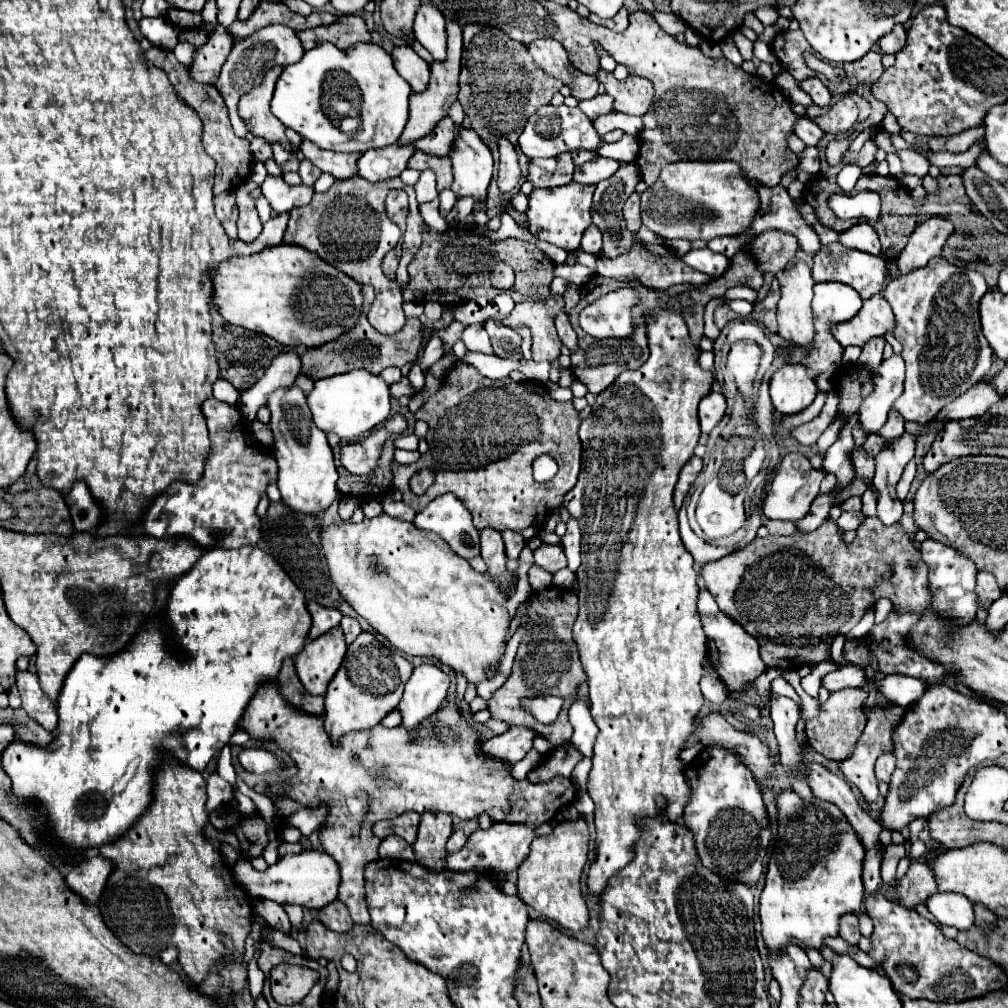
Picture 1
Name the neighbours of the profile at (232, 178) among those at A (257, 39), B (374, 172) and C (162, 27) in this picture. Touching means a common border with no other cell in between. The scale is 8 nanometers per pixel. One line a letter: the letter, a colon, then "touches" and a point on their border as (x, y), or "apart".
A: touches (227, 112)
B: apart
C: touches (162, 48)

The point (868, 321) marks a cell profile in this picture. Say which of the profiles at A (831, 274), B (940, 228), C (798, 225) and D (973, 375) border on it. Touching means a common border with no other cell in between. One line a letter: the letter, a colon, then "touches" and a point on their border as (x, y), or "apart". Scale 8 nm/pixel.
A: touches (873, 295)
B: apart
C: apart
D: touches (891, 310)

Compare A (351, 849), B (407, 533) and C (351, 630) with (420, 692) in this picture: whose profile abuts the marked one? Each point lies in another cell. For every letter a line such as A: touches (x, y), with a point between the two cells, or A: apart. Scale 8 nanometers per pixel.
A: touches (423, 721)
B: touches (435, 662)
C: apart

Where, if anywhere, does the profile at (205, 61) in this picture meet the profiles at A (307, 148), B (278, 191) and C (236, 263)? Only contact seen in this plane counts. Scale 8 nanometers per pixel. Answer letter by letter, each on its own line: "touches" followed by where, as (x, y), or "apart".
A: apart
B: apart
C: apart

